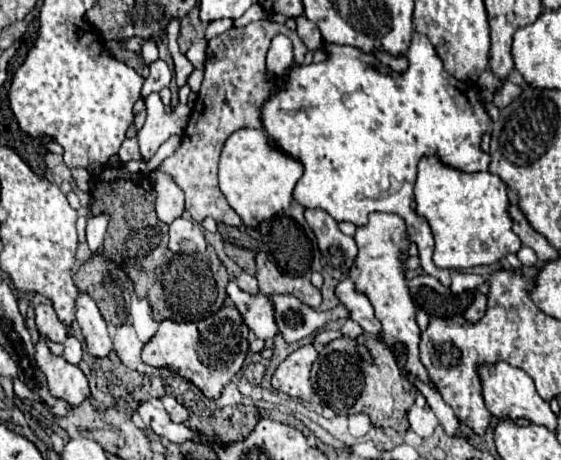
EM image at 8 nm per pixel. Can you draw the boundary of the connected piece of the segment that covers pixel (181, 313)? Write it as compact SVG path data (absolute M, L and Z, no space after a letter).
M125 166L105 168L99 180L93 180L93 196L97 200L91 212L111 214L103 254L119 262L119 266L129 274L135 284L135 294L151 302L155 320L171 318L175 322L193 322L223 306L227 298L225 286L229 282L227 268L217 258L213 246L207 246L203 254L193 256L173 254L167 248L167 224L163 224L155 214L157 194L147 174L131 174Z

